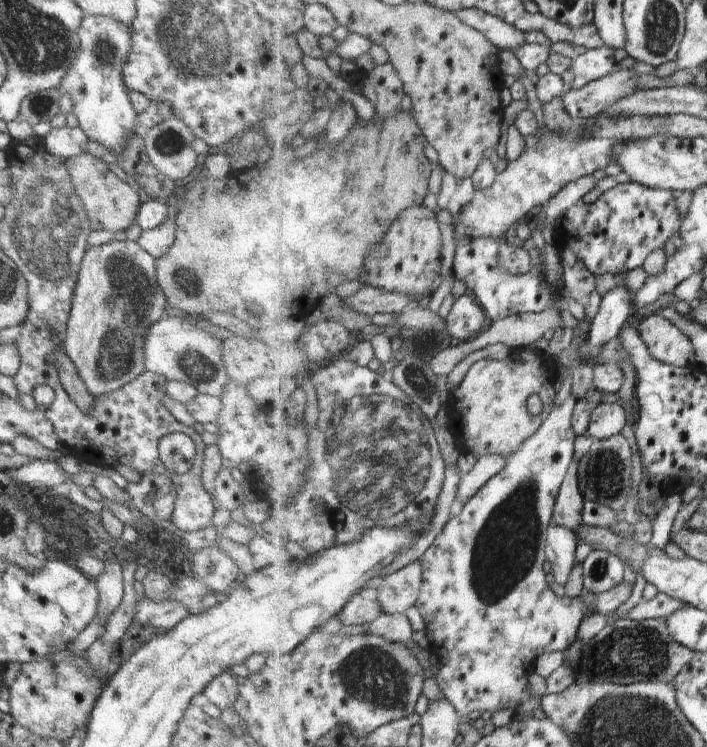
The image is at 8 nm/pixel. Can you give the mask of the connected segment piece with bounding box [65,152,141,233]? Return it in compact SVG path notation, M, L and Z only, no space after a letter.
M86 152L66 159L65 165L68 167L67 171L71 172L75 193L87 212L92 230L122 232L135 221L141 205L138 193L128 185L128 182L116 177L104 159Z

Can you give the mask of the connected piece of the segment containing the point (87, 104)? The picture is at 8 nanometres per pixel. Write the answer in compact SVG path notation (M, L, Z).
M85 14L78 36L81 48L56 90L68 93L73 98L73 113L78 119L79 127L87 134L87 137L102 144L106 150L118 156L125 151L129 136L134 137L137 134L137 112L129 100L127 86L123 79L123 66L131 49L131 28L127 24L104 15Z

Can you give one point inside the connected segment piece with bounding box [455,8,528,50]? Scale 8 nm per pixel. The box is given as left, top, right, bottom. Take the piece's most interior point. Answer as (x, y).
(506, 36)

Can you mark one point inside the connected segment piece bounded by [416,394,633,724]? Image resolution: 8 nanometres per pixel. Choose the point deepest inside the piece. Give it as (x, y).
(485, 596)

